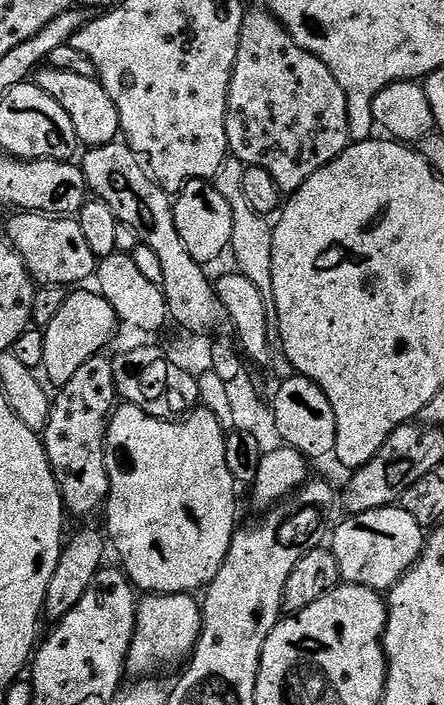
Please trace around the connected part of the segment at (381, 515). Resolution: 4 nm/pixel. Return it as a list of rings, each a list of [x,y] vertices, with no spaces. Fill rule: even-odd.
[[[399,506],[366,510],[344,519],[348,520],[342,521],[336,533],[330,536],[330,547],[334,558],[338,558],[341,581],[387,593],[416,564],[424,549],[426,529],[418,526],[418,522]]]

